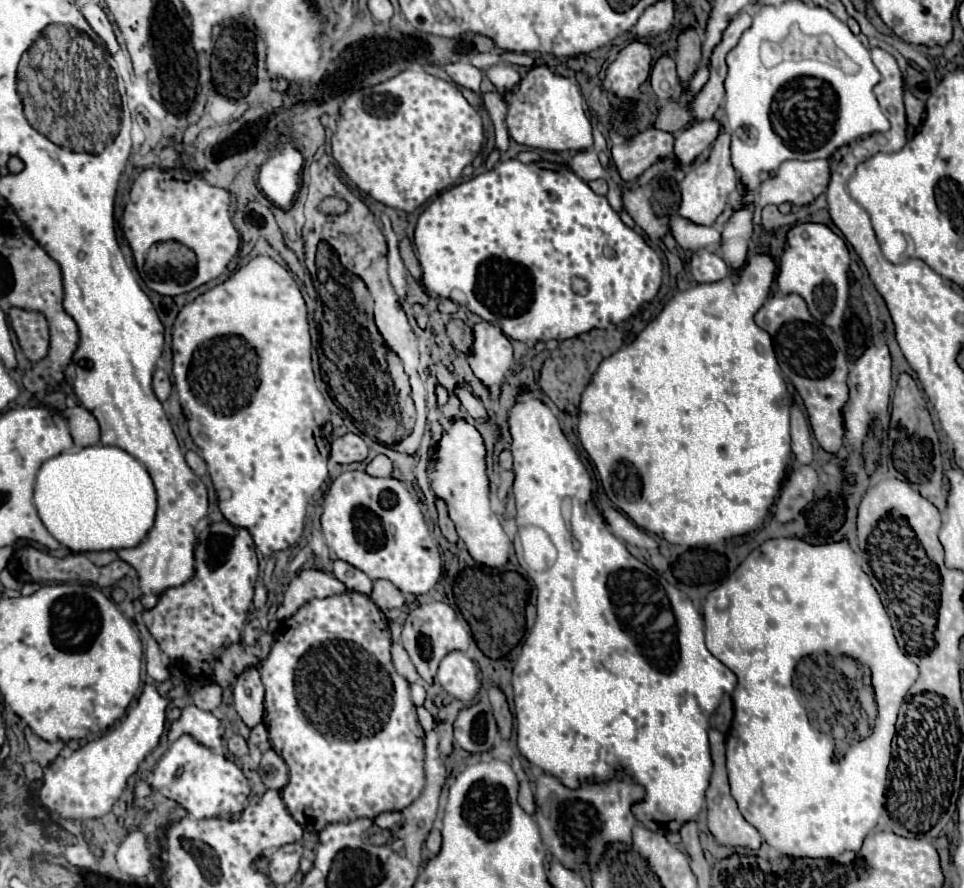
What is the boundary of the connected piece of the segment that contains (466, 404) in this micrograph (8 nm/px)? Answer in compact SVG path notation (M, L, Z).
M458 383L458 385L454 387L454 395L460 399L462 407L468 411L468 415L470 415L472 419L476 419L476 421L484 421L484 419L486 419L486 409L482 407L480 399L468 389L468 385Z

